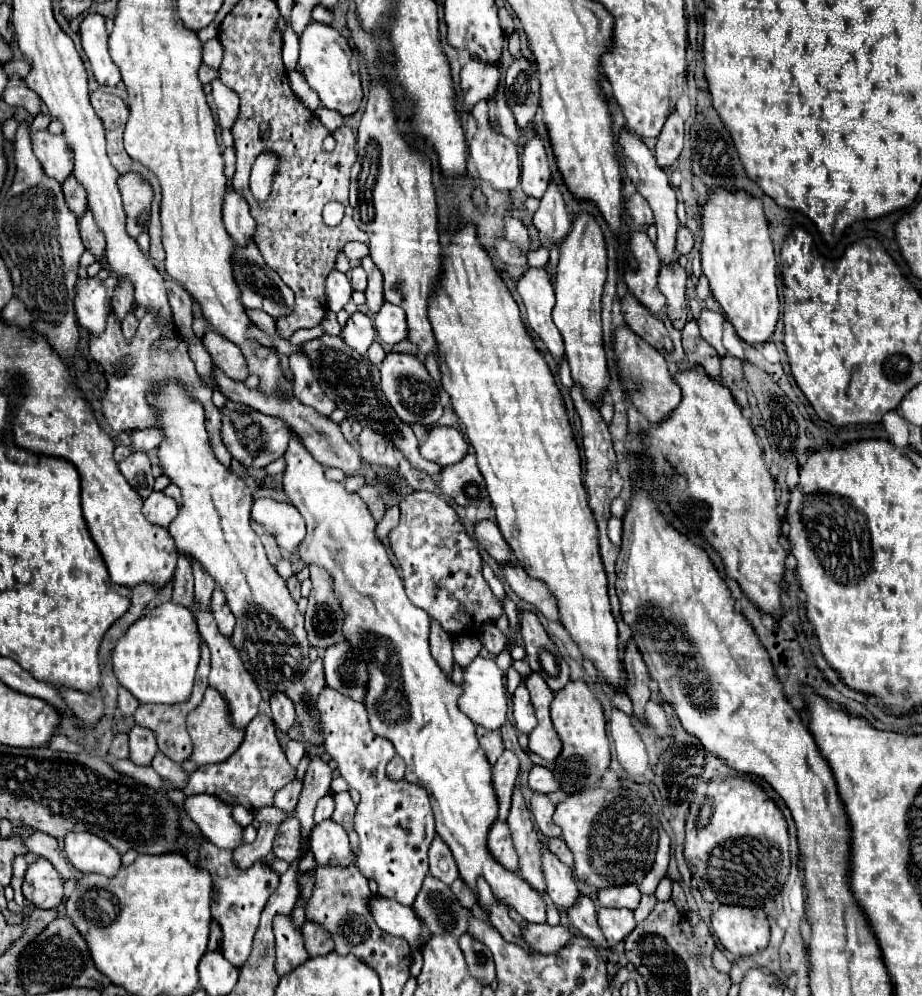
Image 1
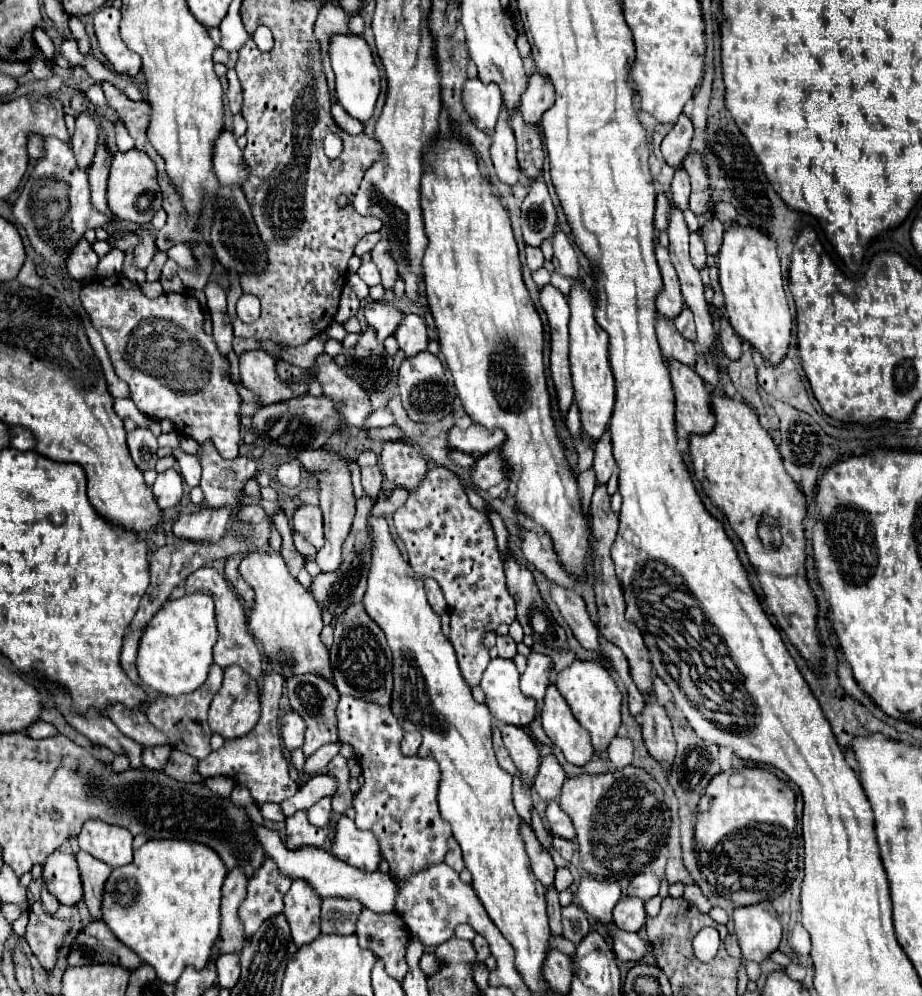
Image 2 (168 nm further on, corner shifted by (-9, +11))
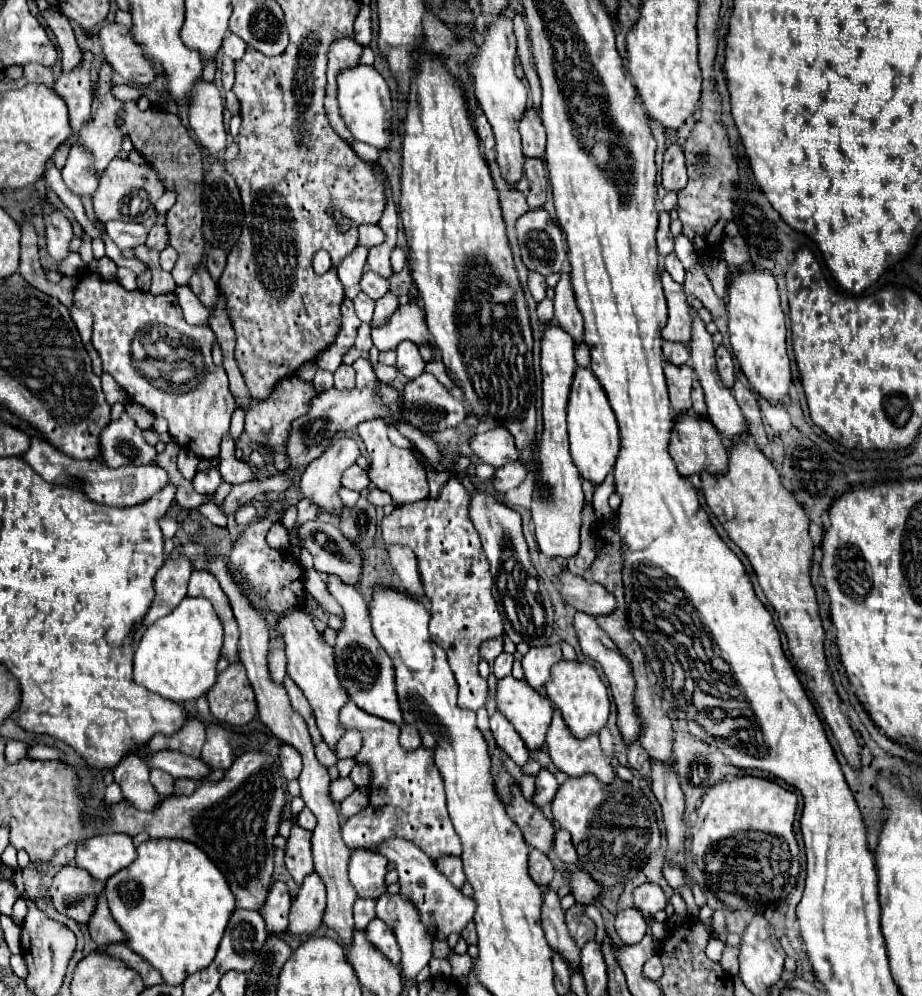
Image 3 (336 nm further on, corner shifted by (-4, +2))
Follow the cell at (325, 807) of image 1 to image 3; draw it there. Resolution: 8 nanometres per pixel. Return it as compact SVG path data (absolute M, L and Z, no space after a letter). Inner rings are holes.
M305 807L305 809L301 811L301 815L297 817L297 825L299 825L299 827L303 827L303 829L313 831L313 829L315 829L315 815Z

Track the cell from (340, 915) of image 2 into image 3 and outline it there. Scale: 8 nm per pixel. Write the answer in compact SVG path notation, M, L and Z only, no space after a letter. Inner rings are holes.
M357 899L355 901L355 927L365 929L369 921L375 919L375 901L373 899Z

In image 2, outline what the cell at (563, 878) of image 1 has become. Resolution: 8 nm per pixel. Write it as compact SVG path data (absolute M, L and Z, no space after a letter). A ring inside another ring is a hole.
M590 876L578 880L576 900L582 910L602 922L612 922L612 908L620 898L620 886L616 882L600 882Z

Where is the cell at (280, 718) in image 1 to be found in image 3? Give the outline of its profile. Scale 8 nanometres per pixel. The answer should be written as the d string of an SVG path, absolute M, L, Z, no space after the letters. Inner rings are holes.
M281 745L281 753L279 753L279 761L281 761L281 769L287 781L297 779L301 773L301 757L295 753L295 749L291 749L289 745Z

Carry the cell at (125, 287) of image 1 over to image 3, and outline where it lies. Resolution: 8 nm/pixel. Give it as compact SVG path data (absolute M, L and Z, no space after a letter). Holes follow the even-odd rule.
M155 223L149 231L149 237L147 237L147 247L151 249L157 249L157 251L163 251L167 245L169 245L169 229L165 223Z

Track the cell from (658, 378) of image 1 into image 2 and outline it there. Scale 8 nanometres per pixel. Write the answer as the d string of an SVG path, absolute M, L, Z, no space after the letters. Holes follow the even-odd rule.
M678 360L666 362L676 396L676 434L688 440L690 434L706 434L714 426L710 412L710 390L704 380Z

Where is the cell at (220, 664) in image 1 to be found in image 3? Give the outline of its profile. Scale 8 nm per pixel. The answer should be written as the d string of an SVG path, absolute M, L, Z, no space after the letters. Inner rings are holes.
M193 571L187 595L191 595L191 597L203 595L203 597L207 597L213 603L213 607L215 607L221 623L223 623L223 629L225 629L225 643L223 643L223 651L221 653L229 659L229 663L239 661L237 659L239 631L237 631L237 623L235 623L231 605L227 601L227 595L219 587L219 581L209 571Z

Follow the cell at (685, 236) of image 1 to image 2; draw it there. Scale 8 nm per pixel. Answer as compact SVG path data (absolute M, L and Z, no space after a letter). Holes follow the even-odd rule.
M690 232L690 258L694 266L700 270L706 266L706 252L704 252L704 242L698 232Z

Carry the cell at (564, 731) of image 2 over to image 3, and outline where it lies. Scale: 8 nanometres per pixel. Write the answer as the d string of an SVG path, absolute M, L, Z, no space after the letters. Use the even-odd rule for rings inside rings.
M559 709L553 713L553 723L547 733L547 749L555 767L565 771L569 777L579 777L579 771L591 771L605 785L611 785L617 777L611 765L611 757L599 745L599 737L573 737Z

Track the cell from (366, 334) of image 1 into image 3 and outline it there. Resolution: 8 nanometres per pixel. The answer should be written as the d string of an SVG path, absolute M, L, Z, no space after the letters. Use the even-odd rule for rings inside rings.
M421 303L399 305L399 309L393 313L385 327L373 329L373 343L379 347L379 351L397 349L401 341L411 341L415 345L433 345L431 335L427 337L425 311Z

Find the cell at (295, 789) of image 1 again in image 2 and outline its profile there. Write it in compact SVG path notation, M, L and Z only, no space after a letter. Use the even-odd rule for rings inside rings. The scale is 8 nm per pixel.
M340 742L338 744L326 744L318 752L314 752L310 758L306 758L304 772L300 774L300 780L308 780L308 778L320 774L320 770L328 766L328 762L338 754L338 750L340 750Z

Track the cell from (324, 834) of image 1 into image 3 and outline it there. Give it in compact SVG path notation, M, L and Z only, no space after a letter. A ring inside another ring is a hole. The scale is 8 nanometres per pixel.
M355 849L349 861L349 879L353 887L357 889L357 895L361 899L377 899L385 893L385 875L387 875L387 859L385 857L375 857L375 853L367 849Z

